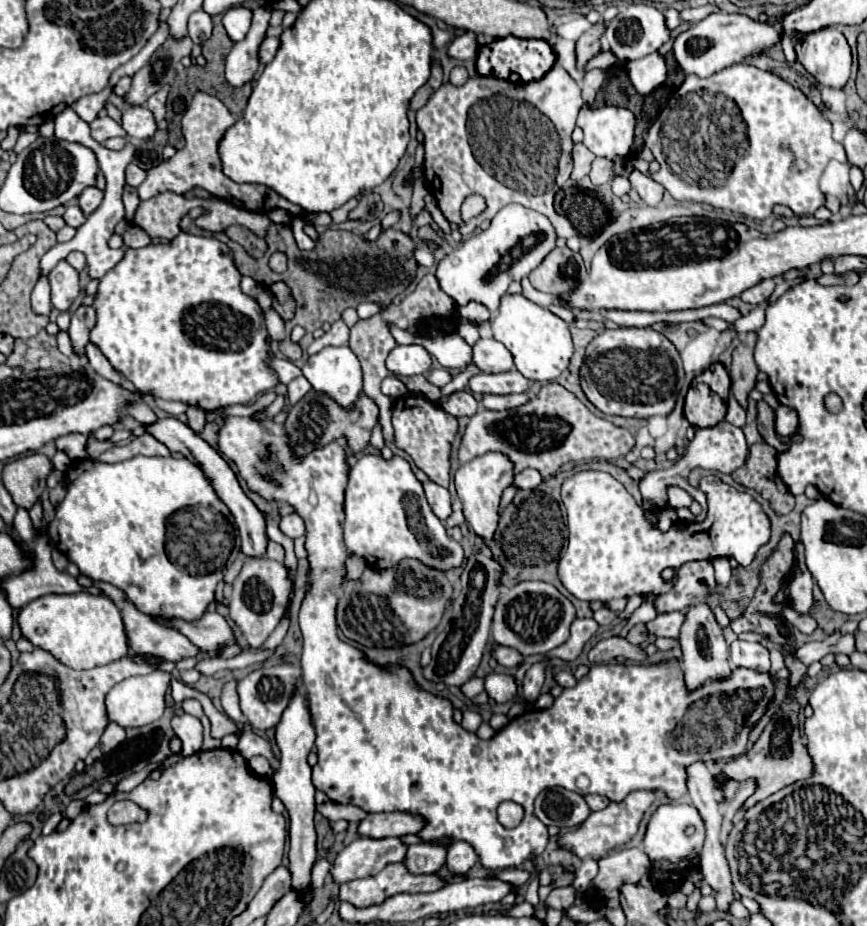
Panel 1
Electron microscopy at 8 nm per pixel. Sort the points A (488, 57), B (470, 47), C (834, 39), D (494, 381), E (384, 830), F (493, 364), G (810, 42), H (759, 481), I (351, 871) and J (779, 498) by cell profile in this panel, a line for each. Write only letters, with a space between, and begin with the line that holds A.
A
B
C G
D
E
F
H J
I

